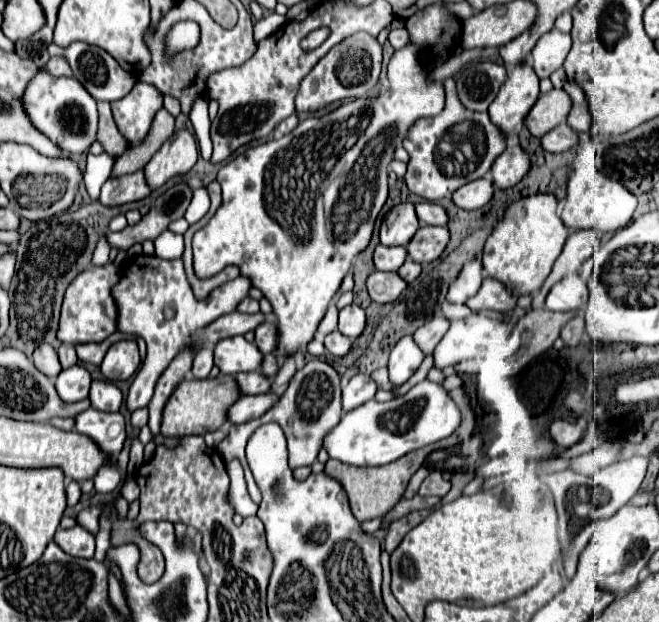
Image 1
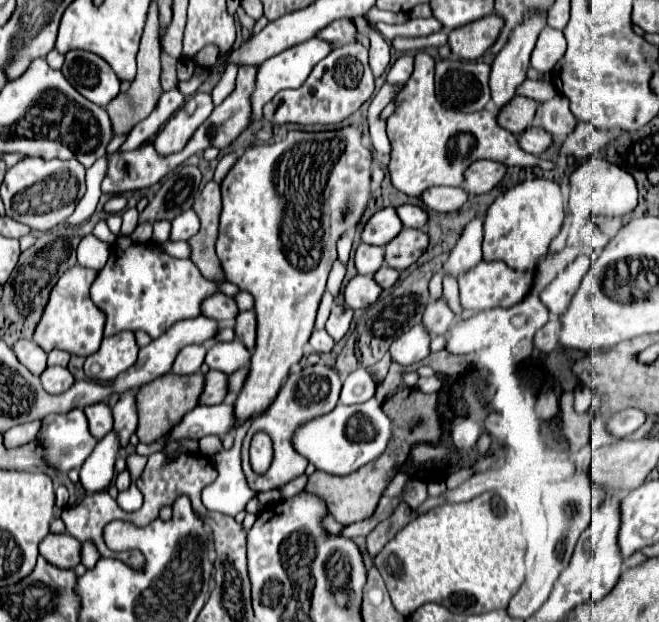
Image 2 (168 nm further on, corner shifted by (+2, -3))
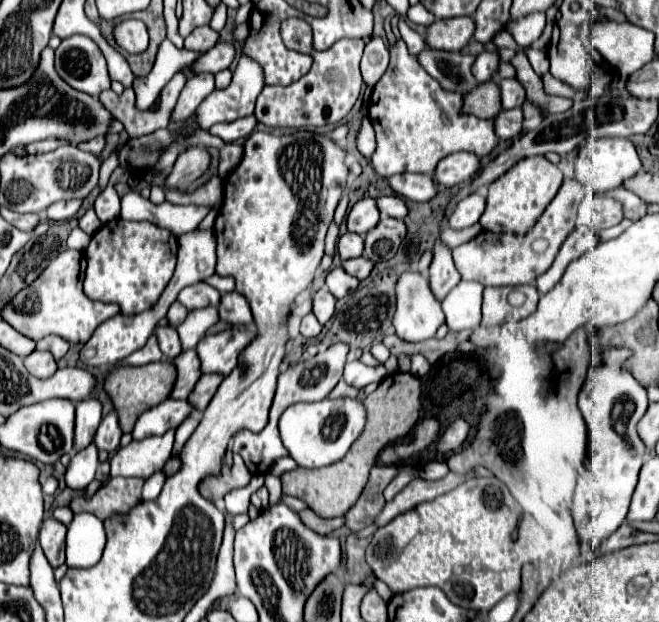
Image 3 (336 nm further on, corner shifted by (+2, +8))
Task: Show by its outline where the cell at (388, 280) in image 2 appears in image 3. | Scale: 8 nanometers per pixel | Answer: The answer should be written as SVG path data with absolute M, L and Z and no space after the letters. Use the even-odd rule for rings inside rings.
M355 257L355 259L343 261L341 267L343 267L349 275L353 275L353 277L357 277L357 279L365 279L365 277L371 273L373 263L371 263L369 259L365 259L365 257Z

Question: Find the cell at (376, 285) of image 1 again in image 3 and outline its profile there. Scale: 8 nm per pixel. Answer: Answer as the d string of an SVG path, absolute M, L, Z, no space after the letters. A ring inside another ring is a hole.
M337 267L337 269L329 271L329 275L325 277L325 285L337 299L341 299L359 285L359 279L349 277L341 267Z

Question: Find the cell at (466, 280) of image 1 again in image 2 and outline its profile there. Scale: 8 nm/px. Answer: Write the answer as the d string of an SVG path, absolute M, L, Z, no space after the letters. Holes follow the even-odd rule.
M471 220L463 230L461 240L451 250L449 260L443 264L443 272L457 280L457 276L461 276L461 272L475 268L483 260L481 240L483 240L483 222Z

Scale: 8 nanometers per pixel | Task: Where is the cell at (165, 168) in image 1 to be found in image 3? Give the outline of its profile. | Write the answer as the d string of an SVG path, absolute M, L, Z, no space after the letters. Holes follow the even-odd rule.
M197 73L191 79L187 79L179 101L173 111L175 121L183 121L193 115L193 111L199 107L199 103L215 89L215 77L213 73Z

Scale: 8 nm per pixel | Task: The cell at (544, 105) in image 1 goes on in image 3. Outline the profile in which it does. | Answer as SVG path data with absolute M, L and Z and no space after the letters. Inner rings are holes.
M493 81L479 83L477 89L471 89L469 93L465 93L461 111L481 117L481 119L493 119L501 111L497 83Z

